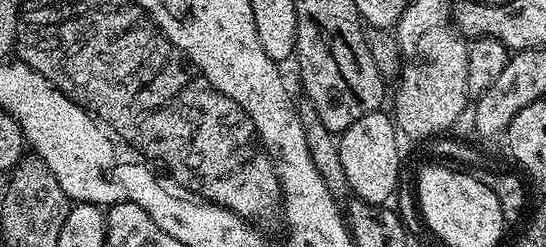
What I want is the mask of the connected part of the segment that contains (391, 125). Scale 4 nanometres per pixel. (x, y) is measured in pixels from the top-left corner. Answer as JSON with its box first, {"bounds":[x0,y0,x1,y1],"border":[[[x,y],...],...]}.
{"bounds":[337,109,402,206],"border":[[[385,109],[373,110],[347,130],[343,130],[337,139],[340,161],[344,176],[347,177],[349,193],[368,204],[381,206],[389,203],[394,189],[398,186],[398,177],[402,174],[402,154],[398,151],[396,123]]]}

